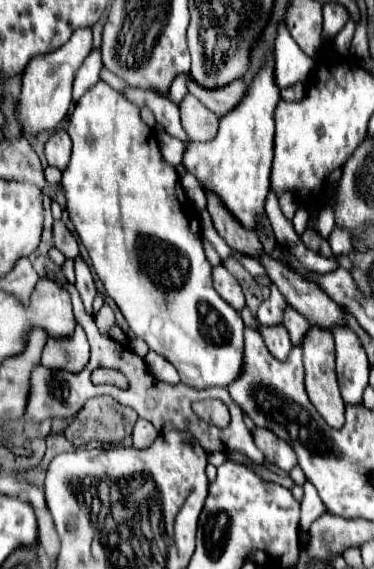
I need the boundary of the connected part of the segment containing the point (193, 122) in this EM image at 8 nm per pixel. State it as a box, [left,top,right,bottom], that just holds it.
[178,94,218,142]

